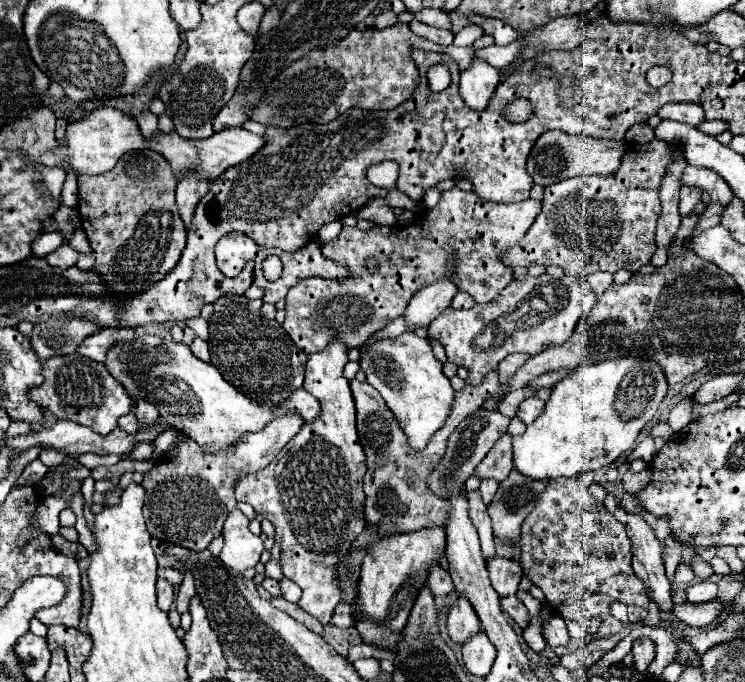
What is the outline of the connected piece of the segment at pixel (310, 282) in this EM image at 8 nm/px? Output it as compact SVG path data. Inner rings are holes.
M454 187L440 195L436 207L426 209L422 215L414 217L408 227L374 225L370 231L360 231L358 227L344 227L336 239L322 245L322 255L326 259L344 263L344 267L350 267L352 275L346 279L346 283L328 283L328 279L304 279L294 285L286 295L286 321L282 327L290 335L290 339L308 355L324 351L336 339L340 339L348 349L360 349L372 333L384 329L392 319L404 313L416 291L450 275L458 291L466 291L474 297L476 303L490 303L512 281L512 269L502 263L502 255L526 235L538 213L540 201L534 199L526 199L520 203L492 203L482 201L476 193L466 193ZM368 257L380 261L376 273L370 273L364 267ZM448 261L456 263L452 265L454 269L448 267Z

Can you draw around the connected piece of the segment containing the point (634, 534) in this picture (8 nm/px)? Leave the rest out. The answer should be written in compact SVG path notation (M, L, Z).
M608 493L606 495L606 501L604 501L604 507L626 527L626 535L628 535L628 539L630 539L630 553L632 553L632 569L634 569L634 573L636 573L636 577L644 583L644 587L646 587L646 593L648 593L648 597L658 605L658 609L660 611L664 611L664 613L672 613L672 597L670 597L670 581L666 579L666 573L664 573L664 563L662 563L662 557L660 557L660 551L662 551L662 547L660 547L660 541L656 539L656 535L654 535L654 531L646 525L646 521L640 517L640 515L630 515L630 513L626 513L620 505L618 505L618 499L612 495L612 493Z

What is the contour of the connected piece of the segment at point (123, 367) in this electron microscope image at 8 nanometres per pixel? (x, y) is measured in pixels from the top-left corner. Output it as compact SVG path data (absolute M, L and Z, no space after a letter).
M144 335L144 339L134 339L132 343L112 347L106 359L106 367L126 387L134 401L146 397L158 407L160 417L166 419L170 427L184 431L184 435L192 437L210 455L236 445L238 439L246 433L262 431L278 415L294 411L304 421L312 421L320 413L320 403L306 389L292 391L278 405L268 401L258 403L236 391L236 387L230 385L214 365L194 357L188 345L162 341L154 335Z

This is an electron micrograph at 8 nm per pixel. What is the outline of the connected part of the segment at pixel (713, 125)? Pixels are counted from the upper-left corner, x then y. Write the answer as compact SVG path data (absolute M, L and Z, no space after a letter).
M704 121L698 125L698 129L706 135L712 135L712 137L718 137L720 133L724 133L728 129L728 123L724 121Z

